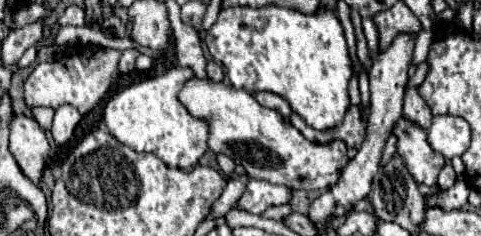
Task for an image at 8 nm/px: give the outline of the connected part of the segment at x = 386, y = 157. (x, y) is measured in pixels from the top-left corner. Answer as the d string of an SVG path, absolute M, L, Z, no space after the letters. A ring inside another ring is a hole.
M391 134L386 141L382 157L380 160L380 166L385 166L388 161L391 159L393 154L396 152L396 142L397 138Z

